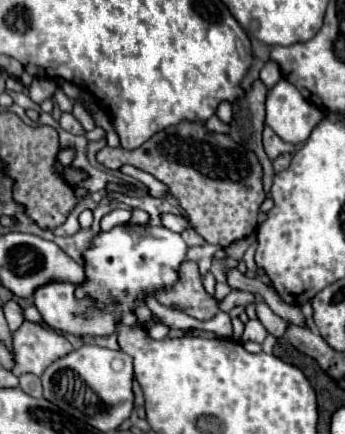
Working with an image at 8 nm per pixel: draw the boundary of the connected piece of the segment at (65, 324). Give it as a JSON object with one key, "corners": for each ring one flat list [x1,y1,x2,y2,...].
{"corners":[[48,283,48,287,40,287,40,291,36,291,34,295,34,305,40,311,42,319,56,329,62,329,64,333,72,333,72,335,88,335,88,337,106,337,112,335,118,321,116,315,104,315,100,311,96,311,96,307,92,307,92,303,88,303,88,299,76,299,74,297,74,289,76,285,72,283]]}

